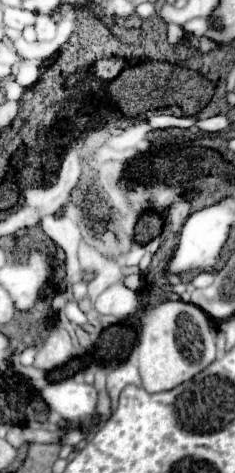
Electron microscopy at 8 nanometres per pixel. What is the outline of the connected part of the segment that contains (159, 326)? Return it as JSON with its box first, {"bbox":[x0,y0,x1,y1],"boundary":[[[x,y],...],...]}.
{"bbox":[138,300,216,392],"boundary":[[[182,300],[164,302],[140,316],[138,352],[142,386],[148,392],[164,392],[188,382],[206,366],[210,366],[216,358],[216,340],[208,316],[198,306]]]}

